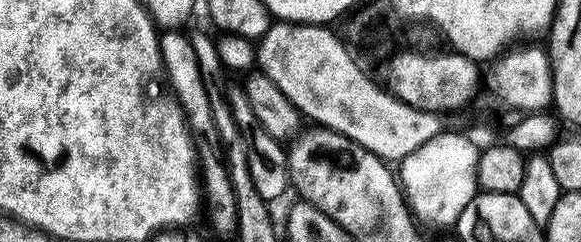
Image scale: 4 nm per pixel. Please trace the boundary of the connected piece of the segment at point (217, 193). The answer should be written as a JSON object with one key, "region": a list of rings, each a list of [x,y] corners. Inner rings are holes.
{"region":[[[168,29],[160,35],[160,55],[166,75],[172,78],[175,94],[178,96],[181,106],[184,108],[187,118],[190,120],[191,128],[194,130],[195,138],[199,146],[203,148],[202,155],[208,160],[203,160],[203,182],[206,186],[206,199],[212,202],[212,207],[216,210],[216,219],[220,223],[231,224],[236,210],[236,198],[232,195],[232,186],[228,180],[228,172],[225,164],[216,156],[217,143],[216,127],[212,123],[210,113],[210,101],[206,97],[206,89],[202,85],[202,73],[198,69],[198,57],[194,53],[194,45],[190,45],[187,34],[180,29]],[[212,146],[214,148],[212,148]],[[204,147],[208,147],[204,151]],[[205,167],[205,171],[204,171]]]}

